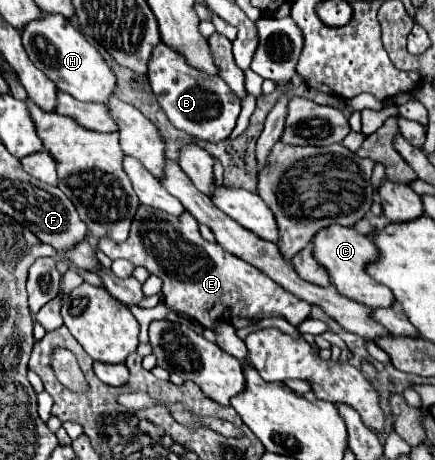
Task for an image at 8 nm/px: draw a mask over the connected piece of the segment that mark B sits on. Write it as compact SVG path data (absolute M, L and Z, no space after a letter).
M158 43L148 61L148 77L158 103L164 107L174 127L206 141L222 141L236 127L240 115L240 99L218 75L200 73L184 63L184 57L170 51L164 43Z

